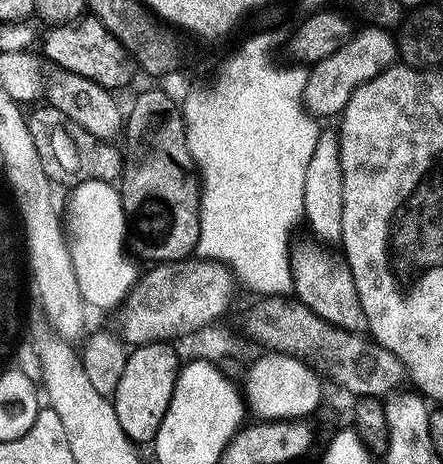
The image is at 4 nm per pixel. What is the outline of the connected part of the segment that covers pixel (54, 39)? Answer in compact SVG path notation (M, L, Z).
M88 16L53 24L44 37L42 49L59 70L78 74L109 91L116 91L125 85L131 71L134 71L133 62L121 43L102 25L100 18Z

